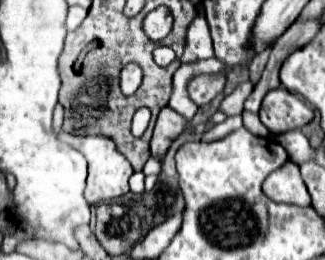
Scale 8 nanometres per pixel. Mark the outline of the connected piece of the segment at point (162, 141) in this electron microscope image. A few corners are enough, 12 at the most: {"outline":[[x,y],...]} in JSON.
{"outline":[[170,106],[160,110],[150,142],[152,156],[164,158],[186,130],[186,120]]}

